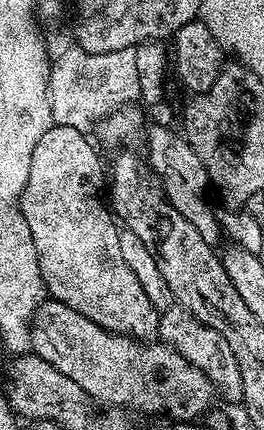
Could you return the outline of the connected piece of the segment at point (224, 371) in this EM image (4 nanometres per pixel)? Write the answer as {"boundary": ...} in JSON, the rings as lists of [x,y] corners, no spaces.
{"boundary":[[[174,305],[160,312],[157,335],[160,342],[169,344],[188,363],[195,365],[195,369],[204,373],[220,398],[222,395],[229,403],[240,404],[242,402],[243,377],[239,377],[239,365],[235,361],[235,353],[231,353],[231,345],[227,345],[227,337],[223,337],[223,333],[215,333],[211,325],[203,325],[203,321],[196,319],[186,307]]]}

